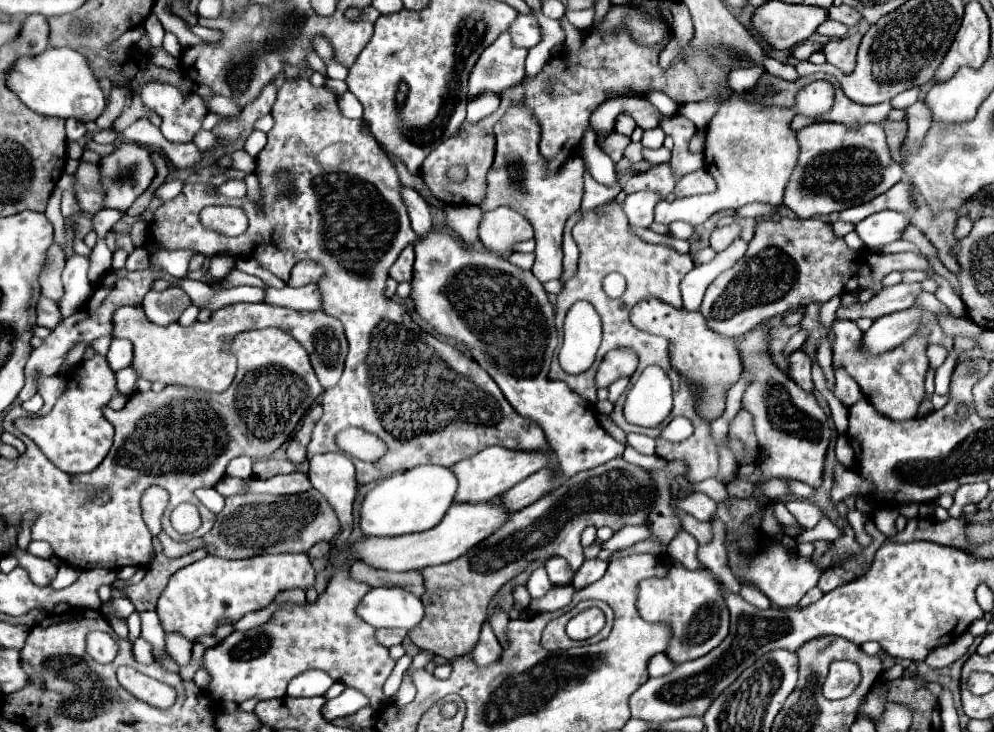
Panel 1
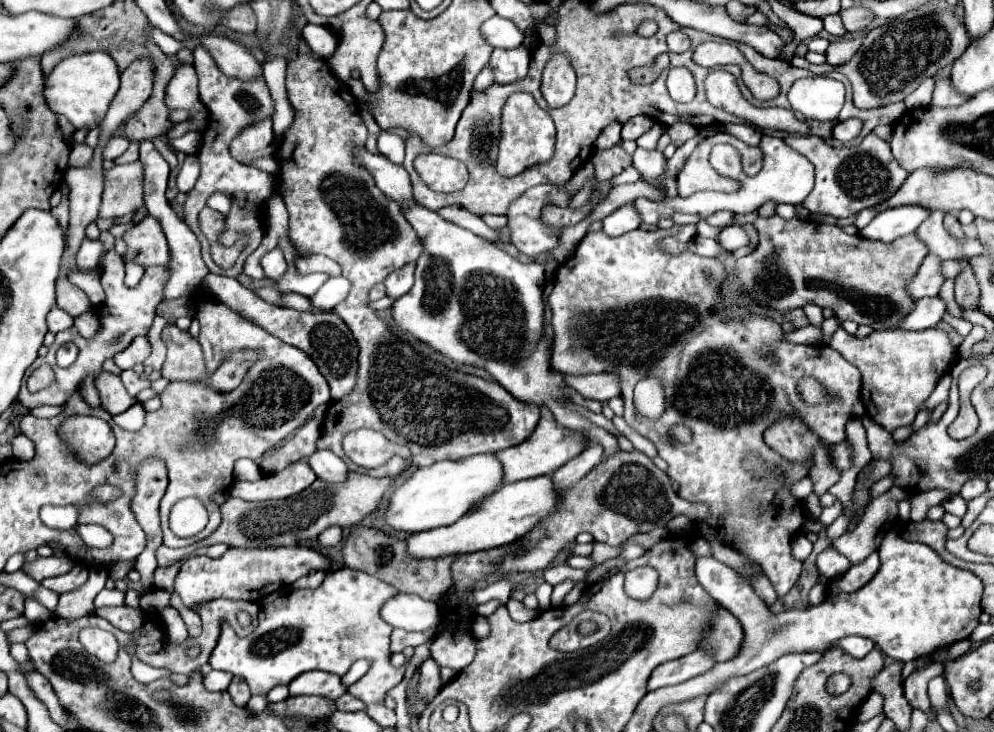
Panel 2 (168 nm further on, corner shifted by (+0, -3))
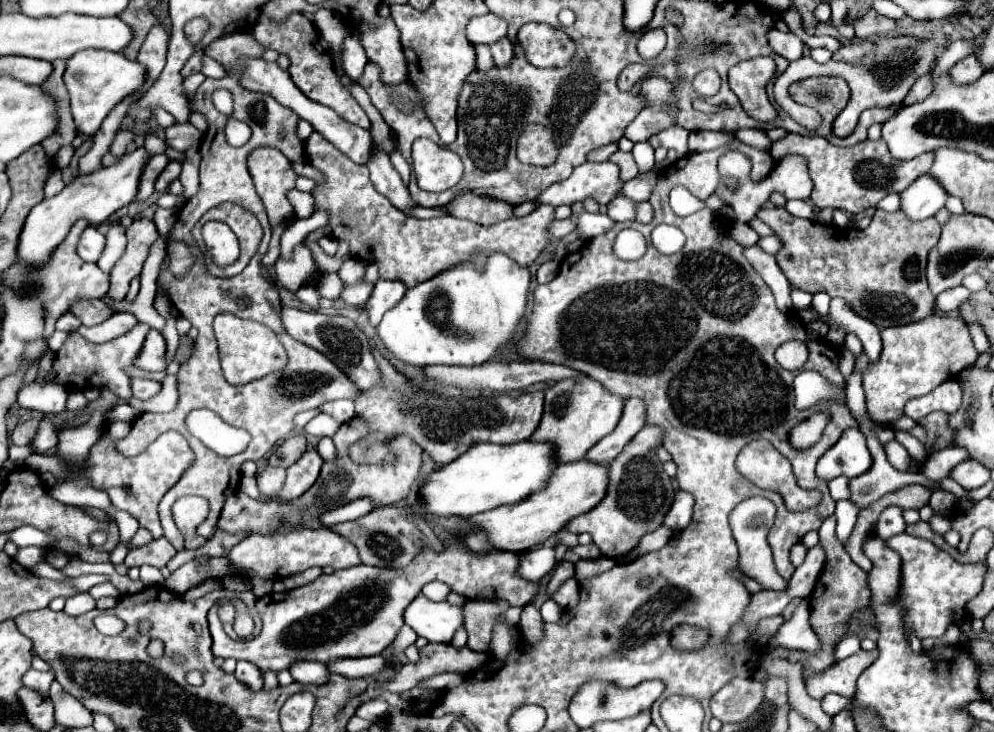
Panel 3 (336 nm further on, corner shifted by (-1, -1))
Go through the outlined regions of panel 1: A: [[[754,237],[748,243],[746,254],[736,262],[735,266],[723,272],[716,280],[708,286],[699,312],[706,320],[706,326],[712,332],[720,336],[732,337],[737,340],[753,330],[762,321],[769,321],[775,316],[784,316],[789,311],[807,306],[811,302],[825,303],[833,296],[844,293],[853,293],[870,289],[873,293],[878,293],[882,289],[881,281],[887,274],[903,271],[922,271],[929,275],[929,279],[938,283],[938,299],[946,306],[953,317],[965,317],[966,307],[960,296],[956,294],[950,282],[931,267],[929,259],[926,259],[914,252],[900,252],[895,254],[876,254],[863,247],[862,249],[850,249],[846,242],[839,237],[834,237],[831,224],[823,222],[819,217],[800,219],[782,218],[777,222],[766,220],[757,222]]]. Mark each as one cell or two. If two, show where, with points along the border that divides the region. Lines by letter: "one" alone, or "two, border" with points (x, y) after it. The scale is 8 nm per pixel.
A: one

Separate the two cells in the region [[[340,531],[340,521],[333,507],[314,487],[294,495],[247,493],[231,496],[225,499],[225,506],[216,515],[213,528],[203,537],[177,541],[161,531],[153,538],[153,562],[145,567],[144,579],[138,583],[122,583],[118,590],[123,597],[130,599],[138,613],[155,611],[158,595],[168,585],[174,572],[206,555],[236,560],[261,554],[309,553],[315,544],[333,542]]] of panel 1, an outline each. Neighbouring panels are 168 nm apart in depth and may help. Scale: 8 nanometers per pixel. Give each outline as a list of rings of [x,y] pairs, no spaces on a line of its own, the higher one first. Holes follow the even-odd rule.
[[[313,487],[308,492],[294,495],[273,495],[263,493],[247,493],[235,495],[225,499],[225,506],[216,515],[215,524],[209,533],[201,538],[192,538],[187,541],[177,541],[167,536],[164,531],[157,536],[161,543],[164,555],[170,558],[179,558],[198,549],[206,549],[207,555],[218,556],[227,560],[246,559],[261,554],[309,553],[309,550],[320,542],[333,542],[341,531],[340,521],[336,517],[333,507],[330,507],[325,496]]]
[[[157,537],[153,538],[153,546],[155,551],[153,562],[149,567],[145,567],[144,579],[138,583],[122,583],[118,588],[123,597],[130,599],[130,602],[134,604],[138,613],[155,611],[158,595],[168,585],[169,578],[174,575],[174,572],[207,555],[206,549],[198,549],[179,558],[170,558],[164,555]]]

